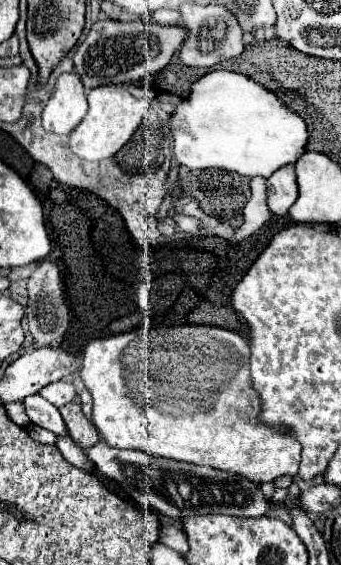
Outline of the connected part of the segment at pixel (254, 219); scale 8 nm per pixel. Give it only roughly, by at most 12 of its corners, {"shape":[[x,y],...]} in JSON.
{"shape":[[252,177],[244,225],[236,239],[250,237],[270,219],[266,179]]}

